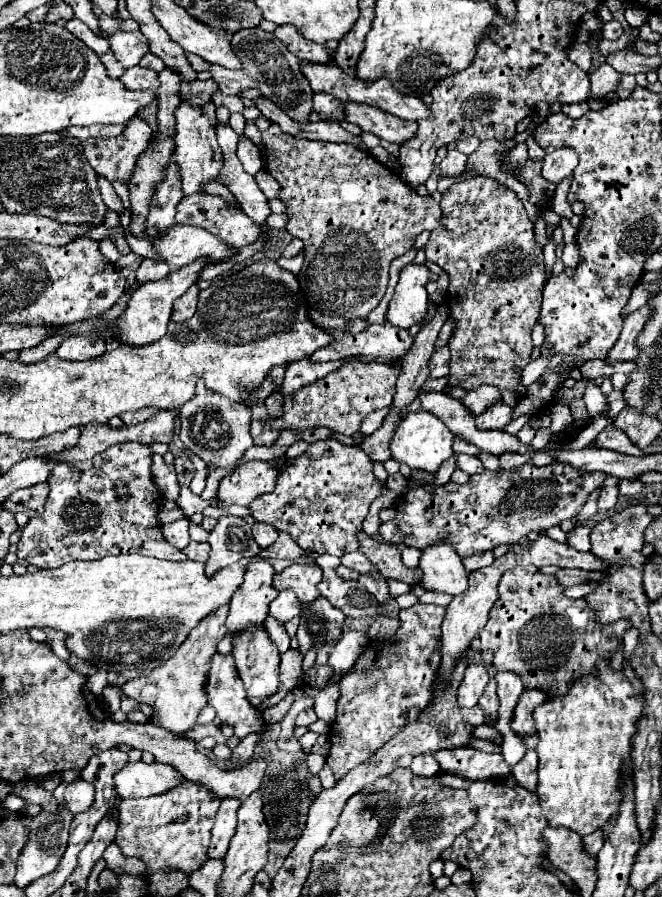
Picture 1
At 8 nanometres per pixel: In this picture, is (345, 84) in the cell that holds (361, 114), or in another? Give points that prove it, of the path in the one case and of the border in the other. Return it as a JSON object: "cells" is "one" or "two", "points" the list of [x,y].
{"cells":"two","points":[[345,104],[363,103],[382,109],[382,111],[387,111],[392,115],[396,115],[396,117],[400,117],[400,119],[418,122]]}

